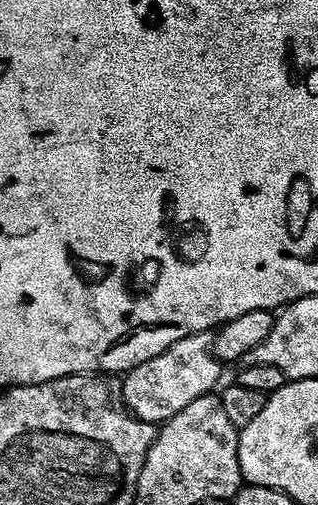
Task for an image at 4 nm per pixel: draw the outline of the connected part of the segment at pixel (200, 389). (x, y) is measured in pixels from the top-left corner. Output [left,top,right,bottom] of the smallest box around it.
[121,333,223,423]

